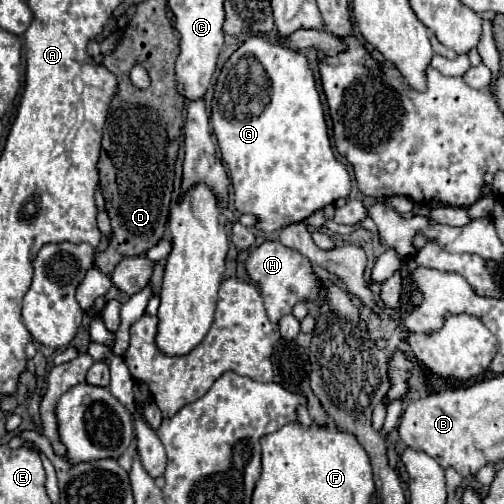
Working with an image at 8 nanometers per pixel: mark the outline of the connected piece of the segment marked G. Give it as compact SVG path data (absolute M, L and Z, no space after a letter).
M250 36L224 64L220 76L218 76L218 82L214 86L214 98L212 98L212 116L210 116L210 122L212 122L212 130L216 134L216 140L218 140L218 146L220 146L220 154L222 154L222 160L226 162L228 166L228 176L230 176L230 182L232 182L232 190L234 190L234 206L240 214L256 214L260 218L260 222L256 224L256 228L260 230L266 230L266 232L272 232L272 230L280 230L288 224L296 224L296 222L302 222L306 220L310 214L314 214L316 210L322 210L324 206L332 204L334 200L338 198L348 198L350 194L350 188L352 188L352 182L350 182L350 174L346 170L346 166L336 160L334 152L332 152L332 144L330 144L330 136L328 136L328 124L326 124L326 116L324 116L324 106L322 106L322 98L320 98L320 92L316 88L316 78L312 74L312 66L308 62L306 56L290 50L290 48L284 48L284 46L276 46L274 42L266 40L266 38L260 38L260 36Z

